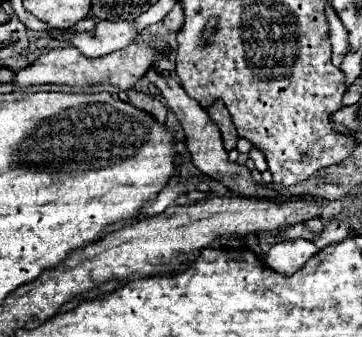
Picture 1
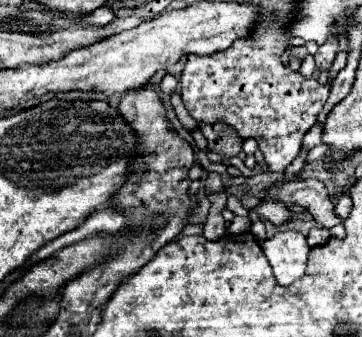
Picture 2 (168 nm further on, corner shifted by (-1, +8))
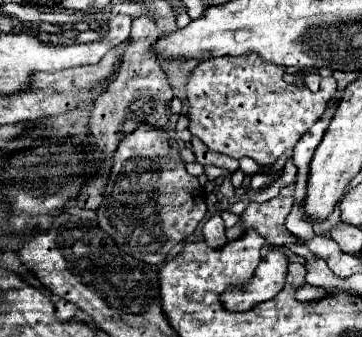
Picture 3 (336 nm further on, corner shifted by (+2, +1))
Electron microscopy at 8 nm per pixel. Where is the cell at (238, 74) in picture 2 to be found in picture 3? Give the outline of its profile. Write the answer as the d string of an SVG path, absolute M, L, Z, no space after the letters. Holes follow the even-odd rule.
M225 57L201 61L191 71L185 91L191 135L199 137L211 151L235 159L251 157L259 165L273 165L321 117L325 99L335 93L335 87L313 93L309 87L285 83L277 67L271 69L259 59Z

